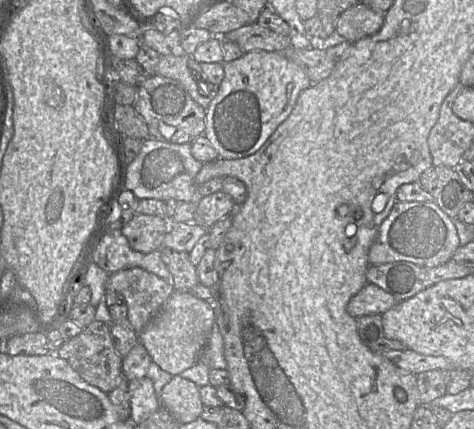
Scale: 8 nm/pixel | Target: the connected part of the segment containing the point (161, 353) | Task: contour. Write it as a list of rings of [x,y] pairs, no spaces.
[[[174,290],[160,311],[139,334],[139,343],[162,370],[172,376],[179,375],[199,361],[210,338],[214,322],[213,302],[202,300],[191,292]]]

